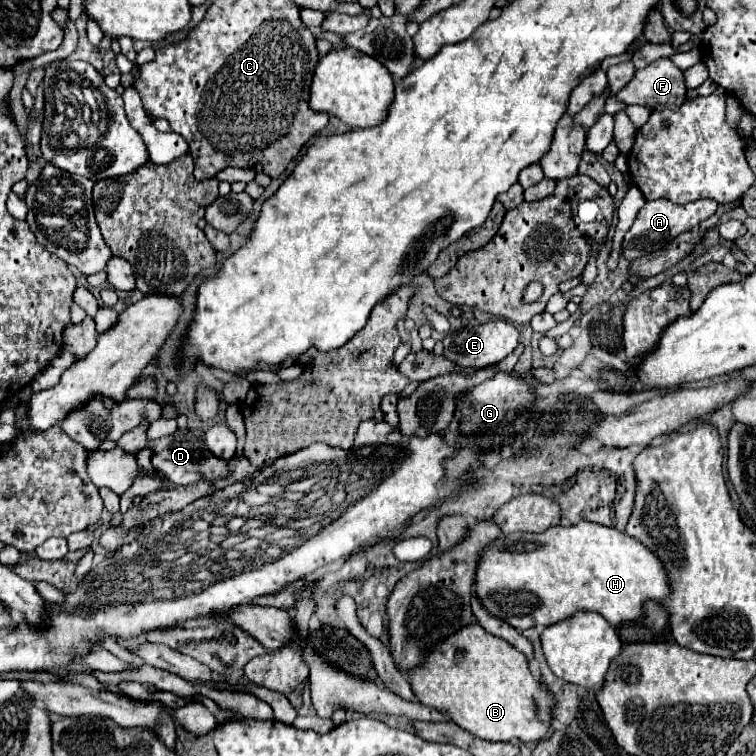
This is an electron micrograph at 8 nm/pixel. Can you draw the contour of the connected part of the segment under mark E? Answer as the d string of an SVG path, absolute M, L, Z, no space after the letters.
M489 319L485 323L477 323L477 321L467 321L463 327L459 329L451 329L445 339L445 357L449 361L453 361L459 367L485 367L485 365L493 365L499 363L501 359L505 359L519 343L519 333L517 329L503 319Z

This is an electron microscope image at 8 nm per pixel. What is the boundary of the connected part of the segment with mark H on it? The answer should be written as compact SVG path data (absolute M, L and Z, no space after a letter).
M581 521L569 527L551 527L543 533L511 533L489 543L479 561L473 583L473 593L483 609L493 617L509 623L511 627L523 631L529 627L547 627L553 625L575 611L595 611L601 613L611 625L623 621L637 621L643 613L641 607L645 601L663 601L667 597L667 581L661 561L637 539L629 539L617 529L609 529L599 523Z

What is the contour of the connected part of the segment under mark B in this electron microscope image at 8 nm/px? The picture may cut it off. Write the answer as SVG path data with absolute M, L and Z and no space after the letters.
M469 623L461 627L457 633L449 635L445 641L437 643L421 661L421 665L411 667L407 671L409 685L417 699L437 709L439 713L447 715L453 723L457 723L461 729L469 731L471 735L487 741L539 741L549 731L551 723L551 705L553 697L539 685L539 681L533 679L529 671L529 663L521 651L511 647L501 637L495 637L487 633L479 623Z

